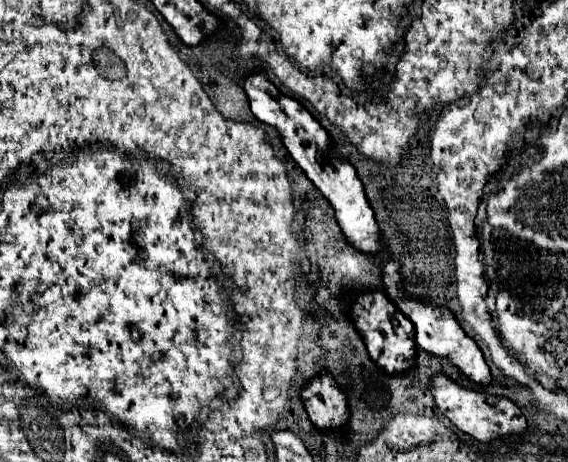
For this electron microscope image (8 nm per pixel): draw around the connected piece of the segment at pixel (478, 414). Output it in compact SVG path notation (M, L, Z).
M436 373L434 379L430 381L430 391L434 395L434 401L438 405L438 409L466 435L474 437L480 443L488 443L494 437L502 437L508 433L522 433L526 429L526 419L520 411L518 405L514 405L510 399L502 397L496 405L486 403L486 397L480 391L474 389L466 389L458 383L454 383L450 377L446 377L444 373Z

